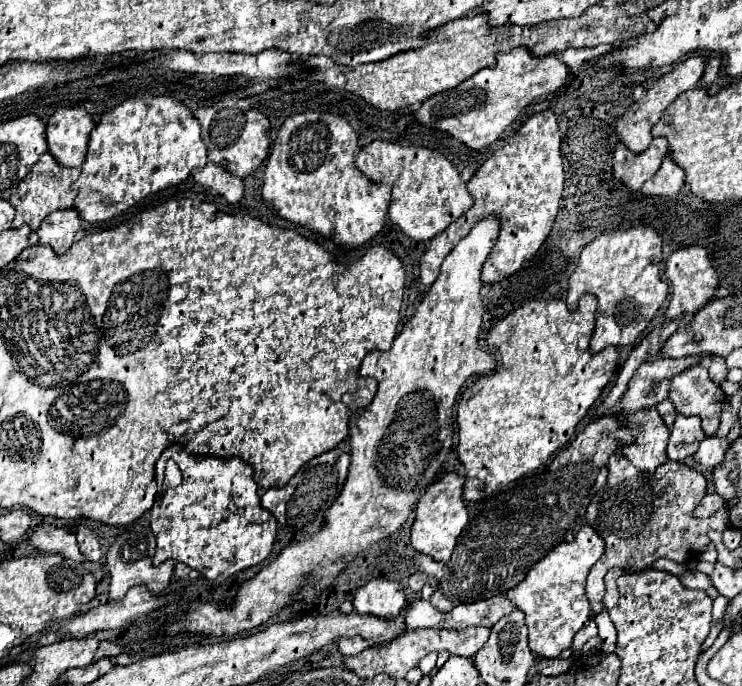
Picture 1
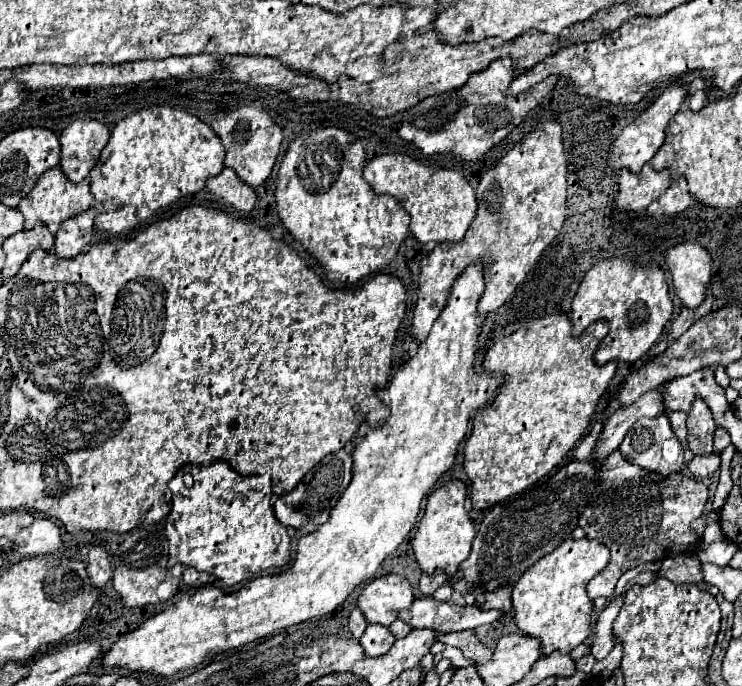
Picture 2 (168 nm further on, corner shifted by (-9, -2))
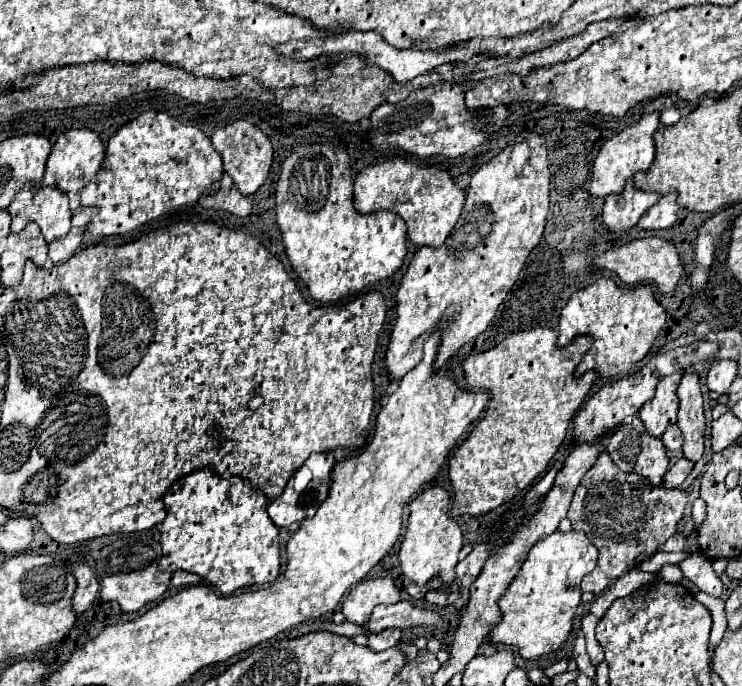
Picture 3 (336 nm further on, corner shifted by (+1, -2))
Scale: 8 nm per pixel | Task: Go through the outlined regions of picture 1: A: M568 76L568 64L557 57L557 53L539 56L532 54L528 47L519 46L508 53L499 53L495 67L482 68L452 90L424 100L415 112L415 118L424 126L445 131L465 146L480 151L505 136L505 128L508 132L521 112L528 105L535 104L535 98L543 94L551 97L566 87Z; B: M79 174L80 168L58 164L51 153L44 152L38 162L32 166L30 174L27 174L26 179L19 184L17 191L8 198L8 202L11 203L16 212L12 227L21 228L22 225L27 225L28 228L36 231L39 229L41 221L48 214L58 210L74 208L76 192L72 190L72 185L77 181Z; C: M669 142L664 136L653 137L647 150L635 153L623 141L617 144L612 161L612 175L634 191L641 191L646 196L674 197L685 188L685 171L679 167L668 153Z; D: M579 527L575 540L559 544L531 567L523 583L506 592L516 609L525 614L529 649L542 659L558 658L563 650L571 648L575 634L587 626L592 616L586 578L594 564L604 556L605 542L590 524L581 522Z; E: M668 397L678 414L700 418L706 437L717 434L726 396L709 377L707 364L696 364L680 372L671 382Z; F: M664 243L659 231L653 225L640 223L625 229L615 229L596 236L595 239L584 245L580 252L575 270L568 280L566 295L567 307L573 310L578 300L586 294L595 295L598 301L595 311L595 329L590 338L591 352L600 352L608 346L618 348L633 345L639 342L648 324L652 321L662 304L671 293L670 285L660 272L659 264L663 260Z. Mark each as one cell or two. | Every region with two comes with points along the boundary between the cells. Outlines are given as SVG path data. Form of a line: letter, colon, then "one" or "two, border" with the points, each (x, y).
A: one
B: one
C: two, border (668, 153), (662, 160), (658, 170), (640, 187), (640, 190)
D: one
E: one
F: one

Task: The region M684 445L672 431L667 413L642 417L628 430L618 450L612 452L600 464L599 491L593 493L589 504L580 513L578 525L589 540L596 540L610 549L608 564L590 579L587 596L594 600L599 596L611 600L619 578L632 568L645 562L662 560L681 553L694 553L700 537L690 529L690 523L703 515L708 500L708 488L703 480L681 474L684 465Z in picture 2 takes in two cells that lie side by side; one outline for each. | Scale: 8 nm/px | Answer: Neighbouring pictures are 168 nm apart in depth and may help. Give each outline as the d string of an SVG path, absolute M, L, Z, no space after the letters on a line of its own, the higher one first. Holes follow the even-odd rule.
M660 413L659 416L642 417L628 430L624 439L618 447L622 456L641 468L655 472L661 477L681 472L684 465L684 445L680 443L674 431L672 431L667 413Z
M619 450L612 452L608 458L600 464L599 491L593 493L589 504L580 513L578 525L586 533L589 540L596 540L605 544L610 549L611 556L608 564L590 579L587 584L587 596L594 600L599 596L611 600L619 578L632 568L636 568L645 562L662 560L681 553L694 553L700 543L700 537L690 529L690 523L703 515L704 506L708 500L708 488L703 480L694 477L683 476L681 472L675 472L667 477L646 470L627 462Z

